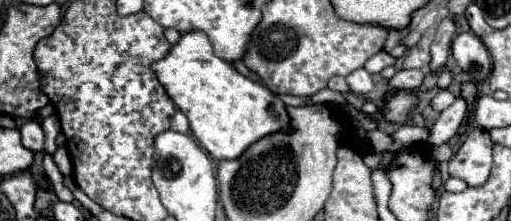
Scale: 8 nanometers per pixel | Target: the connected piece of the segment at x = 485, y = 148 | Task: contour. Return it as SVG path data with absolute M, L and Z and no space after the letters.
M475 128L465 138L459 152L449 160L449 176L463 178L469 186L481 186L489 178L491 148L493 142L489 132Z

